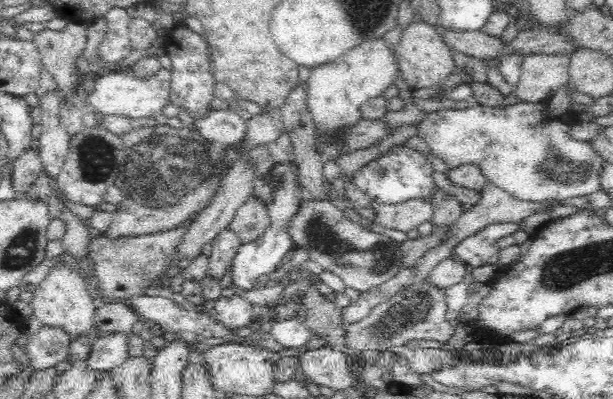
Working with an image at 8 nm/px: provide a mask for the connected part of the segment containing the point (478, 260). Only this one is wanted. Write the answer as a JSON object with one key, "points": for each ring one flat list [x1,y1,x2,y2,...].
{"points":[[493,223,487,225,483,231,479,231,473,237,467,237,465,241,455,247,454,253,462,257,469,268,481,267,481,265,493,265,496,263,500,249,496,243,505,236,511,235,519,229,517,223]]}

